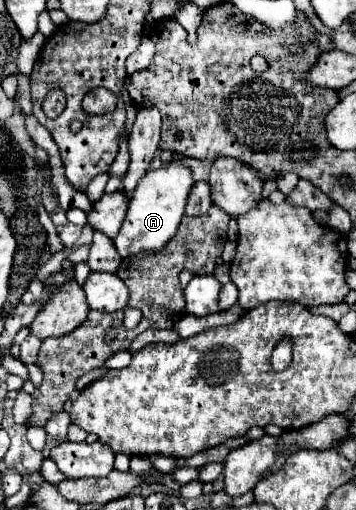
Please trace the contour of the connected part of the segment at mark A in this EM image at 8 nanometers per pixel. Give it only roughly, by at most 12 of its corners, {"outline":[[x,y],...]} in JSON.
{"outline":[[162,164],[138,182],[114,238],[122,258],[160,252],[184,216],[192,172]]}

